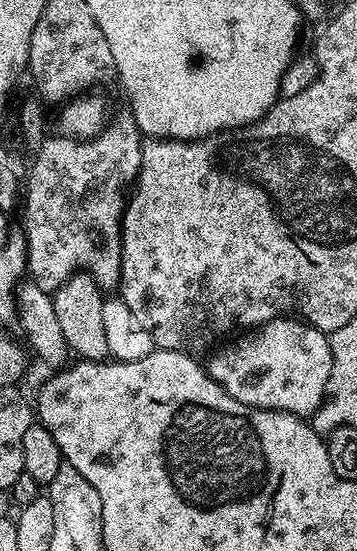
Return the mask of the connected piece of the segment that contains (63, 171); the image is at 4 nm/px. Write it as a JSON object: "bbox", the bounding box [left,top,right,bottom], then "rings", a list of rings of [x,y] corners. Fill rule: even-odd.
{"bbox":[22,113,144,293],"rings":[[[123,113],[110,120],[103,130],[90,139],[56,137],[44,138],[31,163],[31,176],[25,179],[25,202],[22,230],[27,237],[27,269],[30,282],[48,293],[54,293],[70,275],[87,272],[100,289],[118,288],[121,273],[121,224],[125,196],[134,184],[141,167],[144,140],[139,126],[130,113]],[[87,171],[95,179],[103,179],[92,191],[87,191]],[[95,231],[103,231],[103,244],[95,240]]]}

